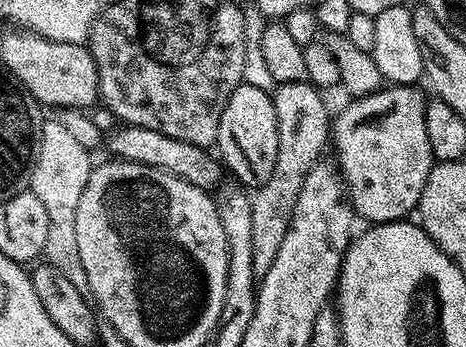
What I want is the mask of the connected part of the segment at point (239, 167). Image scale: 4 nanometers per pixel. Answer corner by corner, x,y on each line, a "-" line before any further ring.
245,81
239,83
220,113
216,151
225,170
229,174
231,171
235,175
231,176
243,188
262,187
272,177
272,169
276,169
277,148
278,134
276,133
276,109
273,94
269,90
256,88
255,85
250,85

